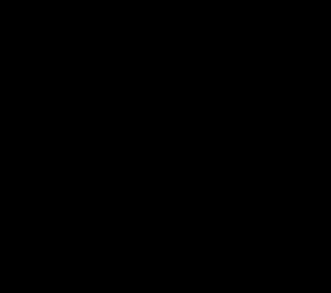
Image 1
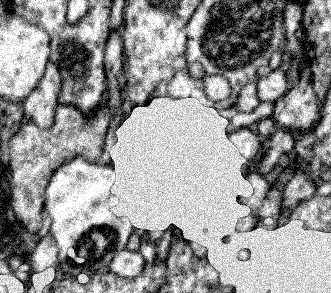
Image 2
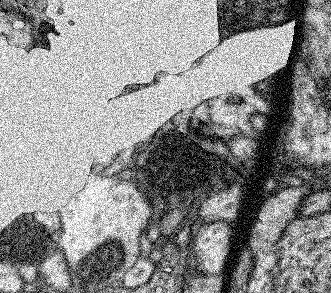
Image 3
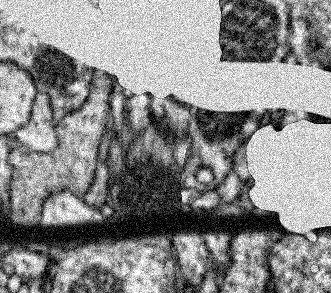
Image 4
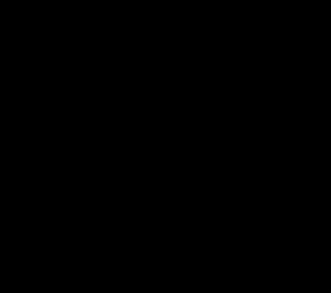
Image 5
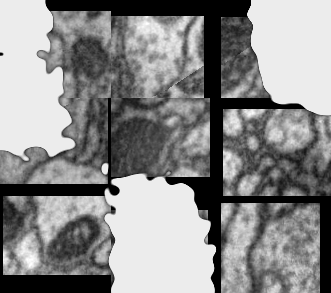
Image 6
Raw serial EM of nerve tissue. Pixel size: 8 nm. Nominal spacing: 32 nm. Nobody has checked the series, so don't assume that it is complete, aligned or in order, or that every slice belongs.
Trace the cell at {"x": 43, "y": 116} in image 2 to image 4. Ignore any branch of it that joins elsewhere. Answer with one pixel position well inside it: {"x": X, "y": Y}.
{"x": 37, "y": 136}

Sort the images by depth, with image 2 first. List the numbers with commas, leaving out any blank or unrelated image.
2, 6, 3, 4

